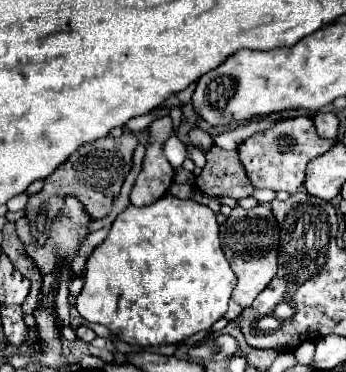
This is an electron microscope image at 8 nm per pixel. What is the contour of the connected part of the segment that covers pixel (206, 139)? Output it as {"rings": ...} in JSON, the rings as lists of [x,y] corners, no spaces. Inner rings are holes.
{"rings":[[[197,126],[191,128],[189,140],[191,140],[191,146],[195,146],[197,150],[201,150],[203,154],[207,154],[207,152],[213,148],[213,138],[211,138],[205,130],[201,130],[201,128],[197,128]]]}

